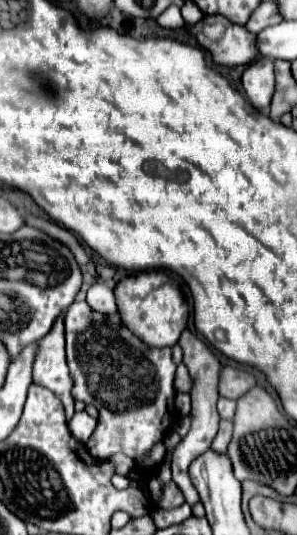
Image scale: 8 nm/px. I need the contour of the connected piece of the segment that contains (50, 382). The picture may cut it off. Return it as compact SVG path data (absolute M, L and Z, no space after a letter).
M58 319L50 329L50 335L40 341L36 361L34 361L34 383L50 389L68 409L68 419L74 415L74 399L70 395L72 379L66 365L64 353L64 323Z

